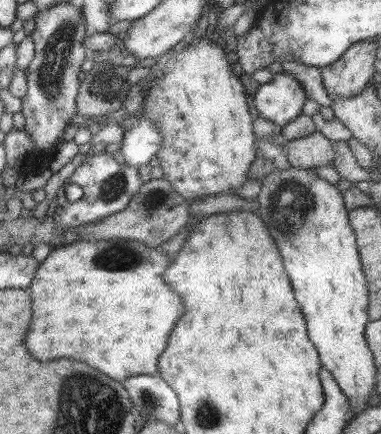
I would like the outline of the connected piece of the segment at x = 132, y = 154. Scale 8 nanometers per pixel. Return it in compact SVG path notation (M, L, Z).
M140 116L137 125L125 131L119 144L123 164L139 167L152 163L153 155L161 145L156 125L148 117Z

